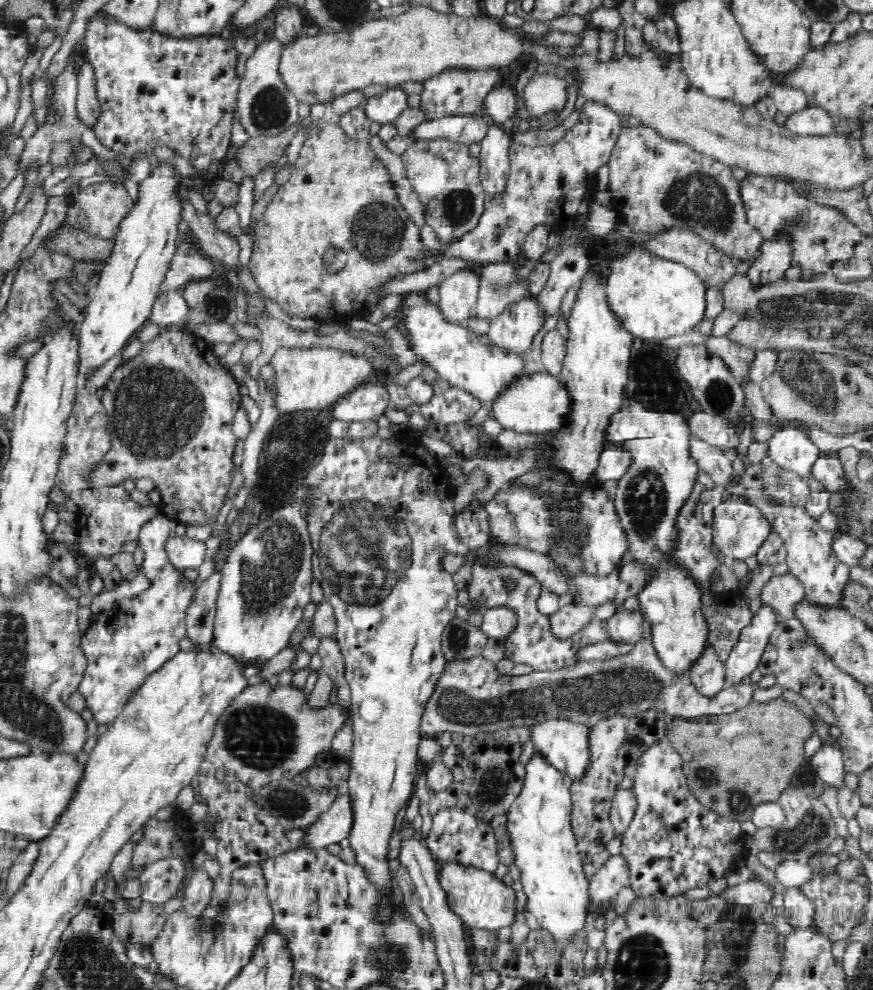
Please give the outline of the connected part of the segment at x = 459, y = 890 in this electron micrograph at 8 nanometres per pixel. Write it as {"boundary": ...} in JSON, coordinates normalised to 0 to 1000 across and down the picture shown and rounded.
{"boundary":[[[505,872],[502,889],[511,898],[514,916],[528,927],[532,934],[570,940],[591,931],[591,900],[565,882],[525,872]]]}

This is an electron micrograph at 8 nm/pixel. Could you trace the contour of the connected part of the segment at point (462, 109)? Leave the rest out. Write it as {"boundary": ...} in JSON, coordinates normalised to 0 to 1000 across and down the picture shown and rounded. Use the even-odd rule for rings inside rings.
{"boundary":[[[511,71],[511,73],[483,83],[481,107],[490,112],[490,120],[515,116],[552,115],[554,101],[573,81],[567,71]]]}

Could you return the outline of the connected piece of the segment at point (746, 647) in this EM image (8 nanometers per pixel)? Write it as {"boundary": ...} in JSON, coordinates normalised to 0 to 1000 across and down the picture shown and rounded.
{"boundary":[[[873,609],[860,627],[849,634],[845,648],[830,668],[832,691],[848,691],[868,676],[882,641],[896,631],[891,619],[882,609]]]}

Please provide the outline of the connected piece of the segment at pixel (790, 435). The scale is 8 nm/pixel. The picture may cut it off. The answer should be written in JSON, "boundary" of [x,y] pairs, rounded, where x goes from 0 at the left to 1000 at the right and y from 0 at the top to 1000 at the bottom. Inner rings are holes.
{"boundary":[[[914,424],[899,425],[880,447],[880,461],[885,467],[896,474],[914,478],[919,483],[929,480],[942,458]]]}

